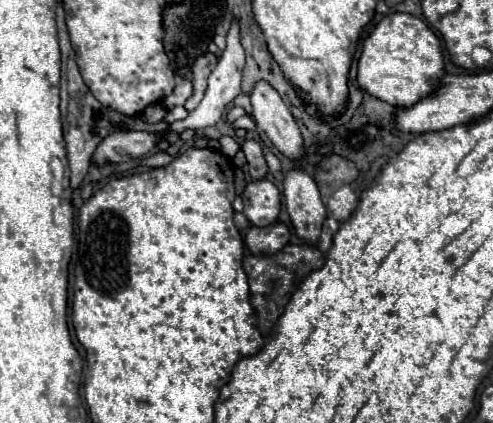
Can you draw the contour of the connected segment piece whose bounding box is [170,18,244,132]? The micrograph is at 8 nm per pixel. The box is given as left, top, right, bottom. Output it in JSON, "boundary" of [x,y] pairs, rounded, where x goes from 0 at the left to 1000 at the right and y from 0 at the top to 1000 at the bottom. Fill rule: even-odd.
{"boundary":[[[483,43],[471,47],[467,71],[462,71],[462,80],[458,80],[458,95],[462,95],[458,118],[450,123],[450,132],[446,132],[438,161],[430,165],[430,175],[426,175],[426,184],[422,184],[422,213],[418,213],[410,241],[402,246],[402,255],[398,255],[394,265],[381,270],[381,279],[373,279],[373,284],[365,284],[365,288],[353,288],[353,293],[345,298],[353,312],[369,312],[369,307],[377,307],[377,303],[402,307],[402,303],[434,298],[434,293],[446,284],[454,255],[487,222],[487,184],[491,184],[491,161],[495,161],[495,113],[491,113],[491,104],[487,104]]]}

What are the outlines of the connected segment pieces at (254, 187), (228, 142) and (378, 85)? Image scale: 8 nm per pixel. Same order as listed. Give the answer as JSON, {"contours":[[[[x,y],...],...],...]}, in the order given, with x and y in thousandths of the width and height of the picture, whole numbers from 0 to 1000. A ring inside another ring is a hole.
{"contours":[[[[531,421],[499,440],[495,459],[495,506],[511,534],[548,534],[564,520],[568,506],[568,454],[564,444]]],[[[452,322],[444,331],[448,359],[471,374],[487,352],[487,343],[467,322]]],[[[787,33],[759,76],[738,95],[734,132],[726,142],[726,199],[755,227],[803,255],[832,255],[848,236],[872,227],[876,208],[901,180],[897,104],[868,57],[836,33]]]]}

